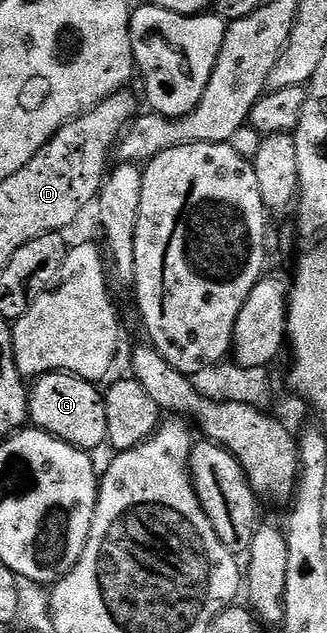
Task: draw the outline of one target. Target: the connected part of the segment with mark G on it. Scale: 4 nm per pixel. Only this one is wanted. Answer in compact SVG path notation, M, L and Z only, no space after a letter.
M51 372L41 375L38 382L28 394L28 418L39 430L45 430L53 438L58 438L62 442L67 442L69 446L75 446L77 450L94 452L97 446L106 446L109 436L108 412L106 411L106 399L103 391L98 391L99 387L95 383L79 378L76 374L65 372Z

